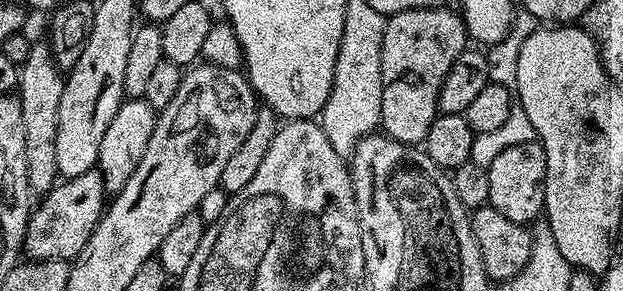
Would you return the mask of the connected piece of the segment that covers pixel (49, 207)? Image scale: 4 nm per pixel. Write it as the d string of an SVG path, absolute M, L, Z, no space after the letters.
M96 168L56 183L27 219L23 250L32 261L72 261L83 250L107 206L103 174Z

